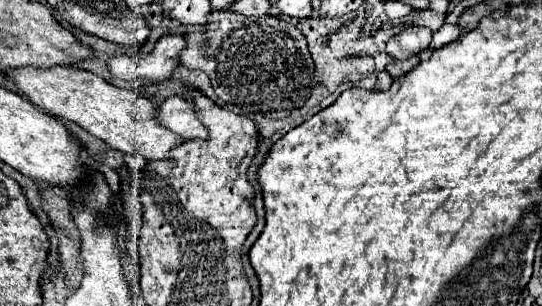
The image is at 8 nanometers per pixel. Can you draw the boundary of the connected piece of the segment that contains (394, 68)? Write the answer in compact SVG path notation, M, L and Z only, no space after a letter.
M411 57L411 59L405 59L405 61L391 61L391 63L387 65L387 73L389 73L393 79L397 79L397 77L409 73L411 69L415 69L417 65L419 65L419 57Z

